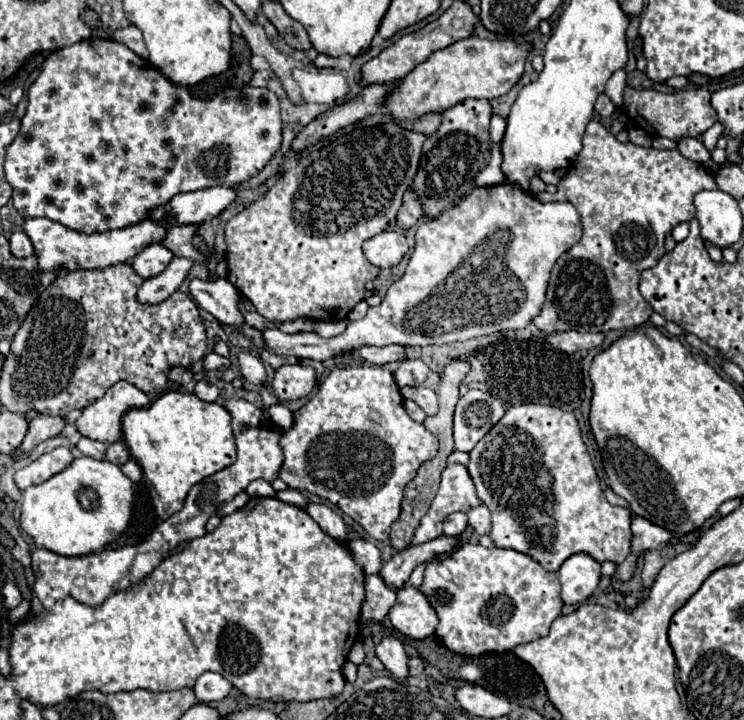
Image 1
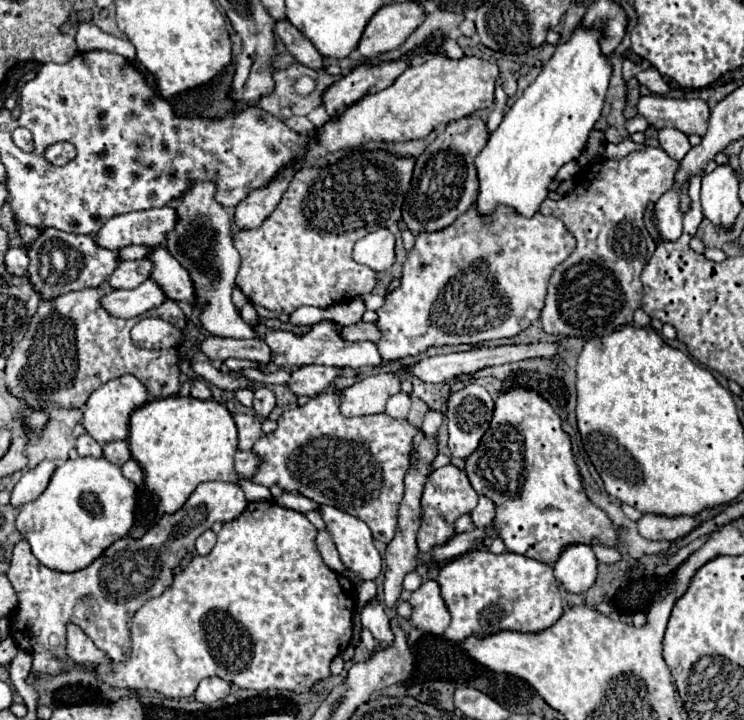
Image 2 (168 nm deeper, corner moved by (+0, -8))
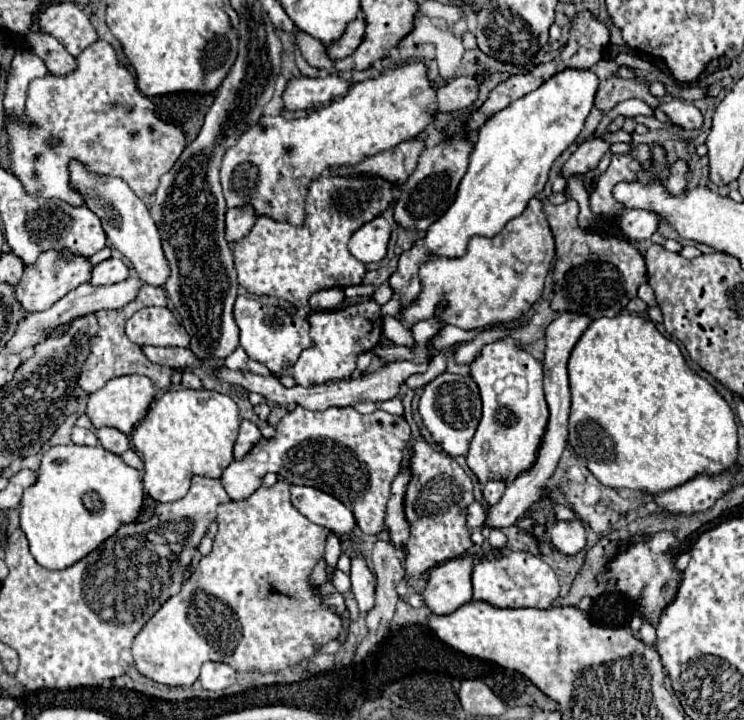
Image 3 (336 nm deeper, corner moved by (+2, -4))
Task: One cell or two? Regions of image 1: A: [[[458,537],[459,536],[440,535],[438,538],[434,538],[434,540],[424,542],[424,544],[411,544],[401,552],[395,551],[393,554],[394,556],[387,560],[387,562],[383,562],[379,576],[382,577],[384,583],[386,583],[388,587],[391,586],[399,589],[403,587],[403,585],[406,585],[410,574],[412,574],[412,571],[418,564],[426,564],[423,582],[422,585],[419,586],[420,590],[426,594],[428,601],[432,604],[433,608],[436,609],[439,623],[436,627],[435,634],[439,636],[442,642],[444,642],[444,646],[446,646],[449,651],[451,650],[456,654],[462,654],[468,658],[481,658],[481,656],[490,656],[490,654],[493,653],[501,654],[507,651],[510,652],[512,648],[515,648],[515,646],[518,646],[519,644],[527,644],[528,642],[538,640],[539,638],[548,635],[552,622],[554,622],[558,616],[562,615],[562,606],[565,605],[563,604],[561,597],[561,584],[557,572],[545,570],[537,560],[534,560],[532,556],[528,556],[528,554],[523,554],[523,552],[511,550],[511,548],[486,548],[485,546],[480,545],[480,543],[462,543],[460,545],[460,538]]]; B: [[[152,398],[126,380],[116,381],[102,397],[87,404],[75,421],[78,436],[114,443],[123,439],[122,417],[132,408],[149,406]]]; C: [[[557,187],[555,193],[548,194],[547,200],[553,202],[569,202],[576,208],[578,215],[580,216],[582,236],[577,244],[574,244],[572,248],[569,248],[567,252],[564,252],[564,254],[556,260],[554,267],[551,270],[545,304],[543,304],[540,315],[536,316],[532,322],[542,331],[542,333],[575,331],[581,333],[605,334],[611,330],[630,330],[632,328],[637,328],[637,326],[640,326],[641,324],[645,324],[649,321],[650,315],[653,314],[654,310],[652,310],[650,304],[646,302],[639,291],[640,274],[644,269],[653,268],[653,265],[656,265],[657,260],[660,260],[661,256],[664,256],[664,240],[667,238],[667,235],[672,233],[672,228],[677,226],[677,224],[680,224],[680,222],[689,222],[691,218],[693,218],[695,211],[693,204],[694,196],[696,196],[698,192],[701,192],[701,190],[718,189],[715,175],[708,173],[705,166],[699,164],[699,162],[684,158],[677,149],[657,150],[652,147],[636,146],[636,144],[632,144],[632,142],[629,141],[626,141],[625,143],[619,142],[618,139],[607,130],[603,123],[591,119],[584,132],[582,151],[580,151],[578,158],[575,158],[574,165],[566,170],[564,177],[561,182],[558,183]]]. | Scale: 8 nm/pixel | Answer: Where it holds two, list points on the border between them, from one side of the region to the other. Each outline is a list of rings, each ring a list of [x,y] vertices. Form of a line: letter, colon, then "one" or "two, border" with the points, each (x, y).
A: two, border (459, 545), (449, 553), (437, 556), (426, 564)
B: one
C: one

